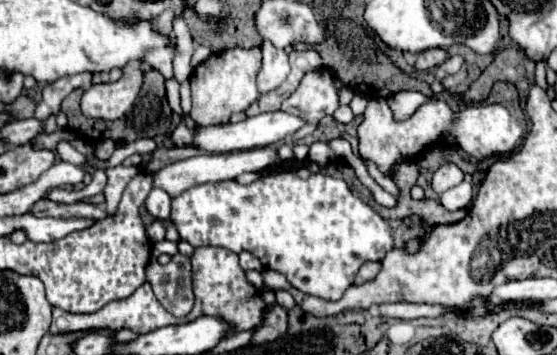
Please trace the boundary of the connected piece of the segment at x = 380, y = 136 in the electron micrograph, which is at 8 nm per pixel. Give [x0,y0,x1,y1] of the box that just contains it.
[358,98,522,174]

